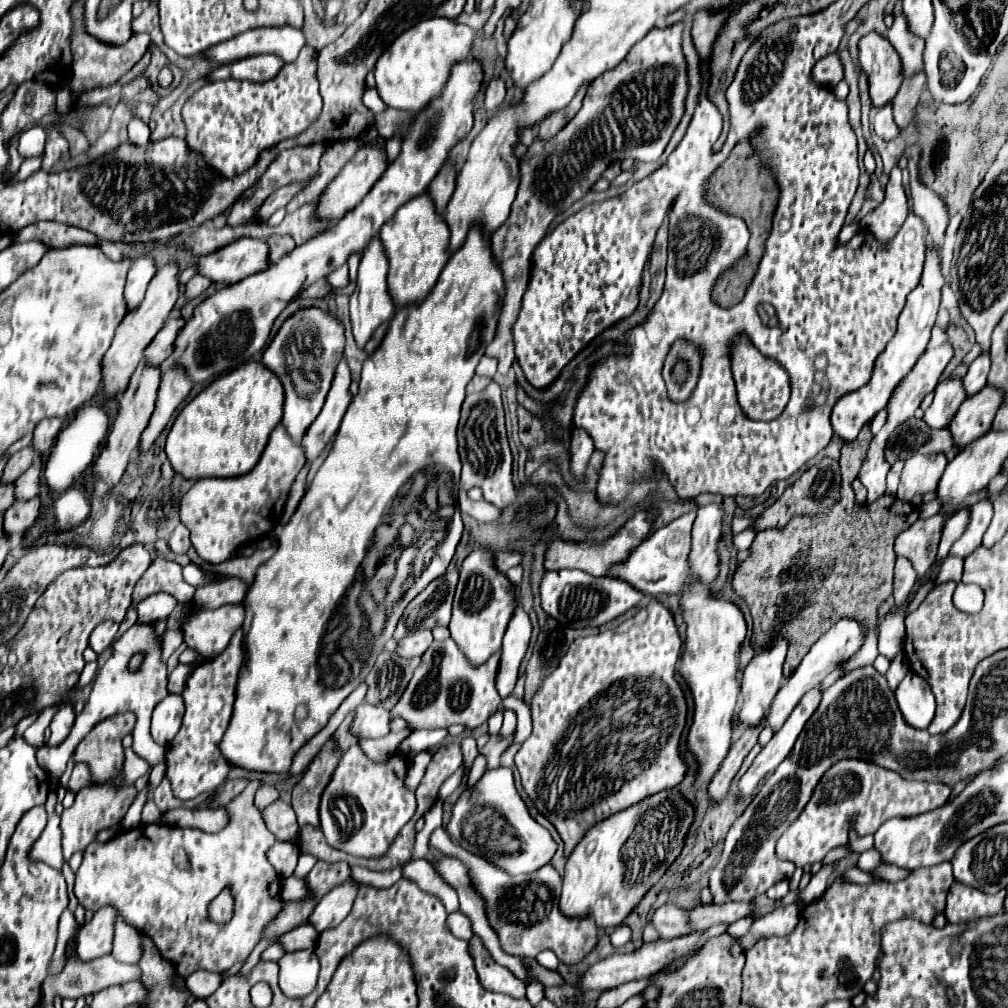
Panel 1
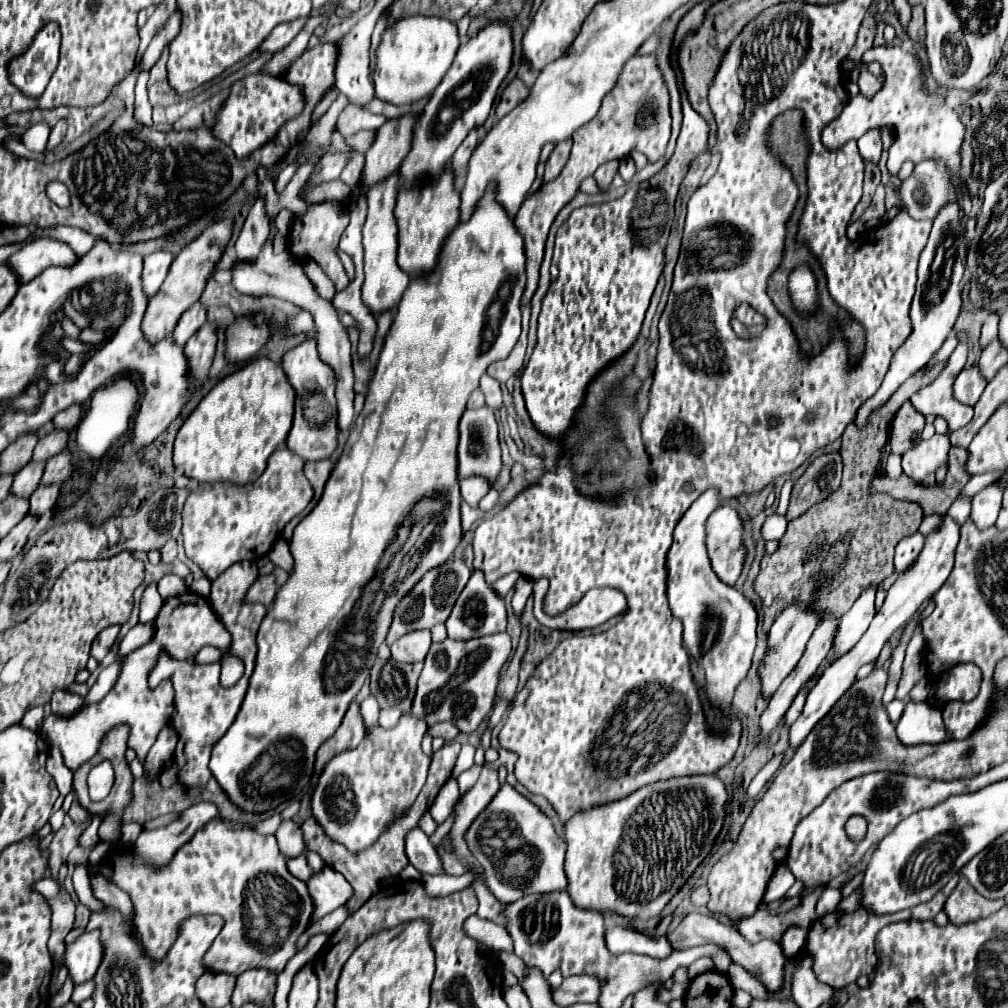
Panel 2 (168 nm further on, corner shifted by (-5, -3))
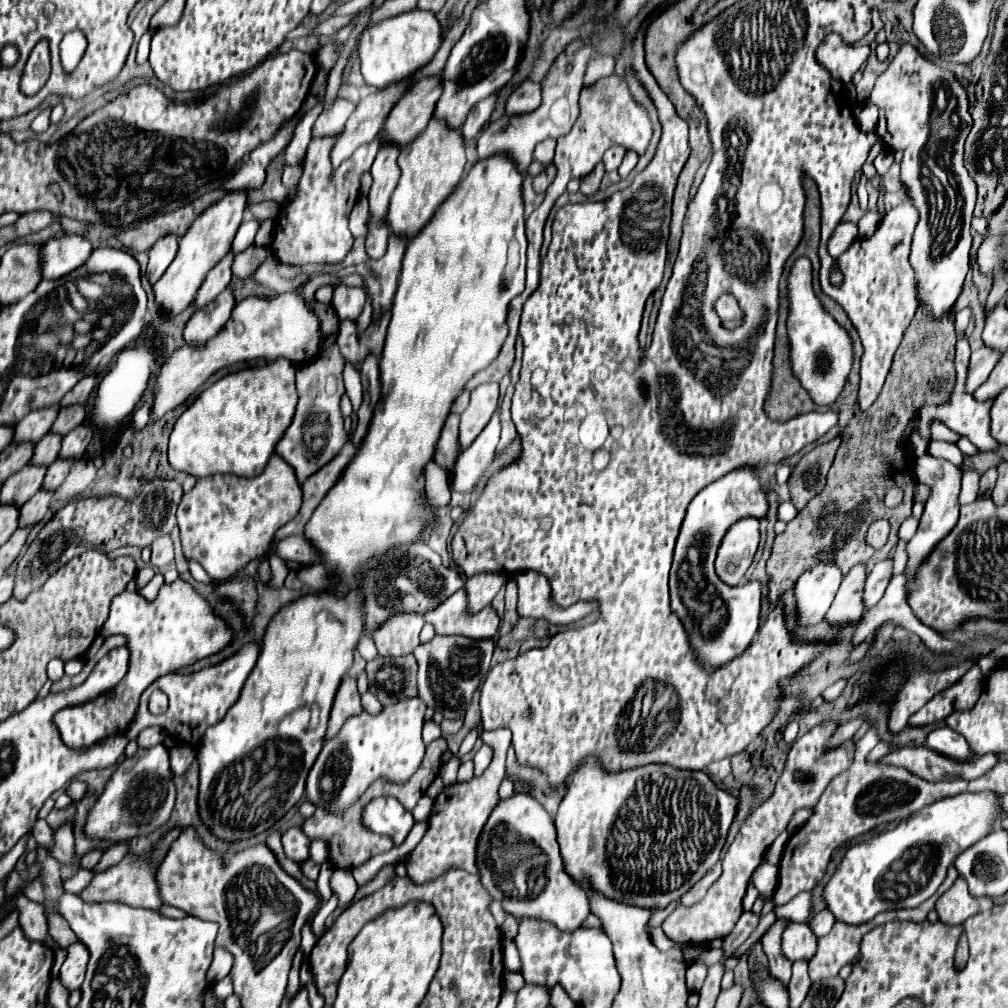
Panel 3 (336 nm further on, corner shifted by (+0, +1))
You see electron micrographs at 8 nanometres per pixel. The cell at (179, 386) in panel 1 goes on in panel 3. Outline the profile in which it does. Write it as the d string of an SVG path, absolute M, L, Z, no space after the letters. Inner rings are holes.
M221 292L221 296L217 296L217 300L213 300L213 304L209 304L209 308L195 312L191 316L191 320L185 326L183 338L187 344L191 346L199 346L205 344L207 340L211 340L221 326L225 326L225 322L231 316L231 310L235 306L235 300L231 296L231 292Z

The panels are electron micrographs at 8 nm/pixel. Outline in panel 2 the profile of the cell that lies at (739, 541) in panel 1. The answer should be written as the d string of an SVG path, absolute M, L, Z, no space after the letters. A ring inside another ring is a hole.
M772 512L766 518L764 526L762 526L762 536L764 536L764 540L780 540L784 536L786 528L788 528L786 516L784 514L778 514L778 512Z

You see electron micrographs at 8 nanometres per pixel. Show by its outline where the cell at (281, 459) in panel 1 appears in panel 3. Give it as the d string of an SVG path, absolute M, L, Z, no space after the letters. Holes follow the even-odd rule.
M275 454L263 474L255 478L237 478L235 474L199 478L197 484L183 494L177 508L183 554L187 560L199 562L211 580L225 580L247 562L269 552L277 528L297 516L301 500L303 492L295 470Z

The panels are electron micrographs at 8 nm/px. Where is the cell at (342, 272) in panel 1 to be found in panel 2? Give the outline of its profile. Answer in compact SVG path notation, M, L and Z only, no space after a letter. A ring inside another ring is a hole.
M324 202L324 204L318 204L318 206L310 206L304 214L296 214L292 228L290 228L290 234L288 234L290 254L296 260L298 258L314 260L326 272L326 276L336 284L336 290L342 290L342 288L348 286L348 276L346 276L344 266L338 258L338 242L340 242L342 232L346 230L346 226L348 226L346 208L338 206L338 204Z

